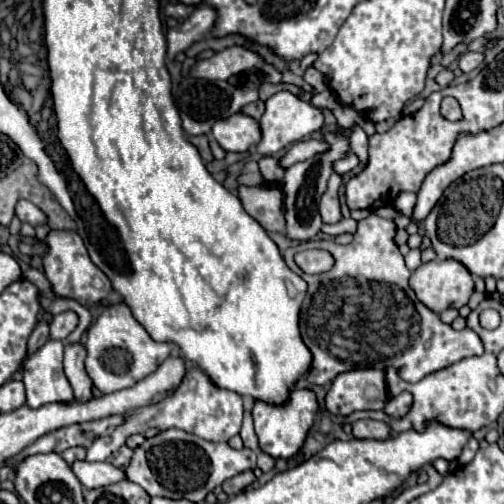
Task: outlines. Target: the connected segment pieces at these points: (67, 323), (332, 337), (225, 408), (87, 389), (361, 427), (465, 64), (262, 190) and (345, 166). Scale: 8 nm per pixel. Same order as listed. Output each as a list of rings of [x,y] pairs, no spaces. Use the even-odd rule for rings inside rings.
[[[63,312],[63,314],[57,314],[53,316],[51,320],[51,338],[53,340],[65,340],[77,326],[77,314],[75,312]]]
[[[371,212],[367,218],[359,220],[359,228],[357,228],[351,244],[339,246],[331,238],[329,240],[309,240],[309,242],[301,242],[295,248],[287,248],[283,252],[283,260],[309,286],[307,296],[303,300],[301,316],[299,316],[299,328],[301,328],[301,338],[303,338],[305,346],[313,354],[313,362],[311,362],[309,370],[305,372],[305,378],[311,384],[325,386],[337,374],[349,372],[355,368],[385,370],[389,366],[393,366],[405,382],[419,382],[423,376],[427,376],[431,372],[447,368],[463,358],[483,354],[483,342],[479,340],[479,336],[475,332],[471,332],[469,328],[455,330],[449,324],[443,324],[439,320],[439,314],[431,312],[425,304],[421,304],[417,300],[415,292],[407,284],[411,272],[407,270],[403,256],[395,244],[395,222],[391,218],[381,218],[375,212]],[[307,248],[319,248],[319,250],[329,252],[335,258],[333,268],[319,276],[303,274],[303,270],[293,262],[293,256],[299,250],[307,250]]]
[[[189,366],[189,372],[185,374],[181,386],[163,402],[155,404],[155,406],[145,406],[133,412],[127,412],[127,422],[121,424],[113,436],[105,436],[95,440],[95,444],[91,444],[91,448],[87,448],[87,460],[89,462],[97,462],[97,460],[105,460],[109,454],[113,454],[117,448],[121,448],[127,440],[127,436],[137,434],[137,432],[145,432],[147,428],[159,428],[159,430],[167,430],[167,428],[181,428],[185,432],[197,434],[199,438],[205,440],[213,440],[213,442],[227,442],[231,436],[235,436],[241,428],[241,420],[243,420],[243,404],[241,404],[241,396],[237,392],[231,390],[223,390],[219,386],[215,386],[211,382],[211,378],[197,366]]]
[[[65,342],[65,374],[75,390],[77,400],[91,398],[93,384],[85,372],[85,356],[87,356],[87,350],[83,348],[83,342],[77,342],[77,344]]]
[[[357,420],[353,422],[353,438],[359,440],[387,440],[391,436],[391,428],[379,420]]]
[[[465,52],[461,58],[459,58],[459,68],[463,72],[471,72],[475,68],[479,68],[485,60],[485,54],[483,52]]]
[[[277,184],[265,186],[239,186],[239,200],[249,216],[253,216],[263,228],[281,232],[285,228],[283,216],[283,192]]]
[[[349,154],[347,158],[343,158],[343,160],[339,160],[339,162],[335,162],[335,172],[339,172],[339,174],[347,174],[347,172],[351,172],[355,166],[359,164],[359,160],[357,160],[357,156],[355,154]]]

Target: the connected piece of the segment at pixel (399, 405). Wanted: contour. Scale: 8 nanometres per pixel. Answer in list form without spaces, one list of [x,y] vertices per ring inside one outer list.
[[[401,392],[397,398],[391,398],[387,402],[387,406],[383,408],[383,412],[387,416],[391,416],[391,418],[403,418],[409,412],[411,402],[413,402],[413,396],[409,392]]]

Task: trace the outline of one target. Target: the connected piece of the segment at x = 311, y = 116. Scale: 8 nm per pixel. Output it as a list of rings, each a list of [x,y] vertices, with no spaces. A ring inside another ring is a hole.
[[[287,90],[273,94],[265,104],[267,104],[265,114],[259,120],[263,138],[257,144],[257,152],[263,154],[263,156],[273,156],[273,154],[281,152],[283,148],[287,148],[287,146],[299,142],[301,138],[305,138],[305,136],[309,136],[309,134],[313,134],[313,132],[323,128],[323,122],[325,122],[323,110],[313,106],[311,102],[305,102],[305,100],[297,98],[297,96],[293,96]]]

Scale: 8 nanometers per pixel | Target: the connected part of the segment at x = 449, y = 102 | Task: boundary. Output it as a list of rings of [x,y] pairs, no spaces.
[[[447,96],[447,98],[441,102],[441,116],[447,118],[447,120],[451,120],[451,122],[461,120],[461,106],[459,106],[459,102],[457,102],[455,98],[449,98],[449,96]]]

